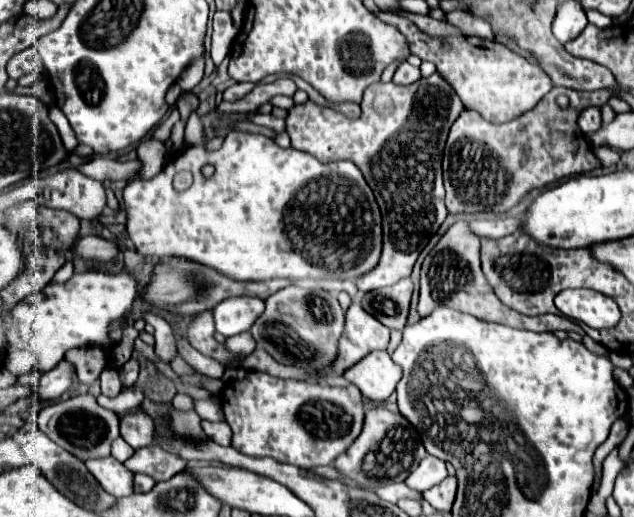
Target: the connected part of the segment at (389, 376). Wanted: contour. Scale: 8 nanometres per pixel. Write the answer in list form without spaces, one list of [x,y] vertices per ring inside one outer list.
[[[372,351],[350,367],[344,377],[354,383],[370,401],[386,401],[402,379],[402,371],[400,365],[392,361],[388,351]]]

